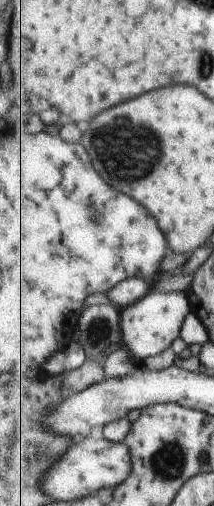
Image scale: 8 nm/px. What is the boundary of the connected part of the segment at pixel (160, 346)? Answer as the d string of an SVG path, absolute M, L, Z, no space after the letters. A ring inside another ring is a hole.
M151 291L142 300L122 311L122 346L139 364L142 364L144 360L159 355L172 346L172 342L180 336L180 328L185 323L186 317L192 312L194 312L193 302L189 300L185 291L167 293Z

